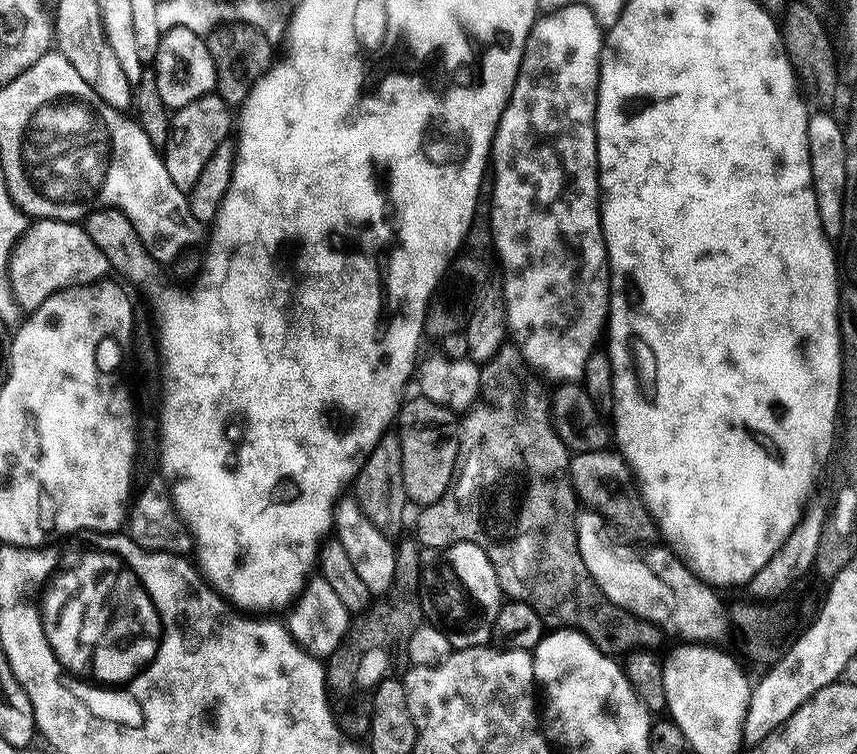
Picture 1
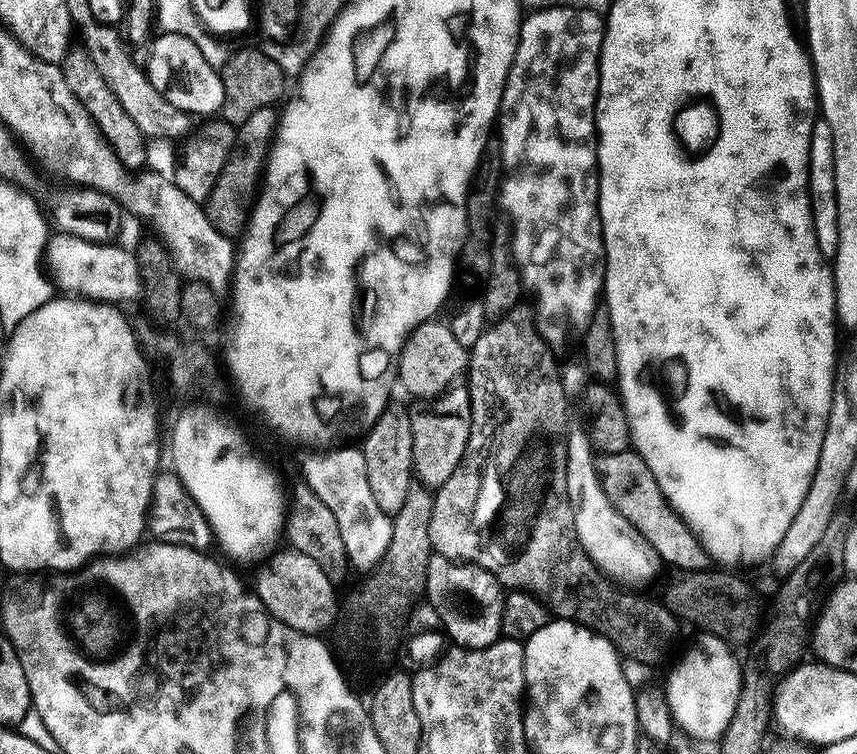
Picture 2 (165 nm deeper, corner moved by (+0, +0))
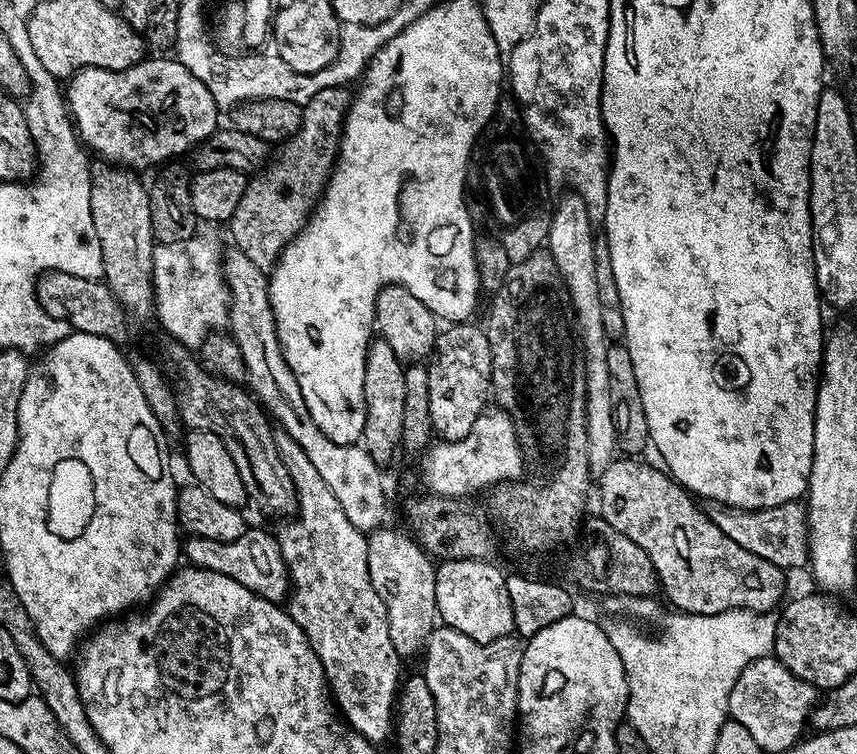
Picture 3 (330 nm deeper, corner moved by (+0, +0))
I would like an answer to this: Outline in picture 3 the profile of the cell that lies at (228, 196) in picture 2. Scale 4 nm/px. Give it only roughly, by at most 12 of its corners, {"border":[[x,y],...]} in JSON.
{"border":[[324,88],[249,179],[235,251],[271,273],[336,166],[353,93]]}

